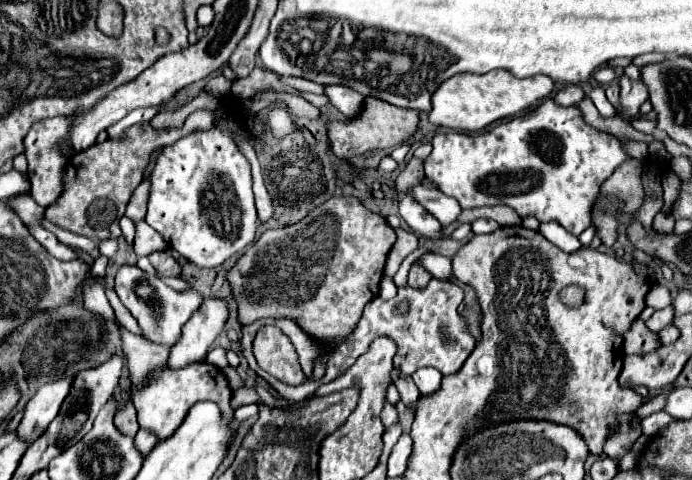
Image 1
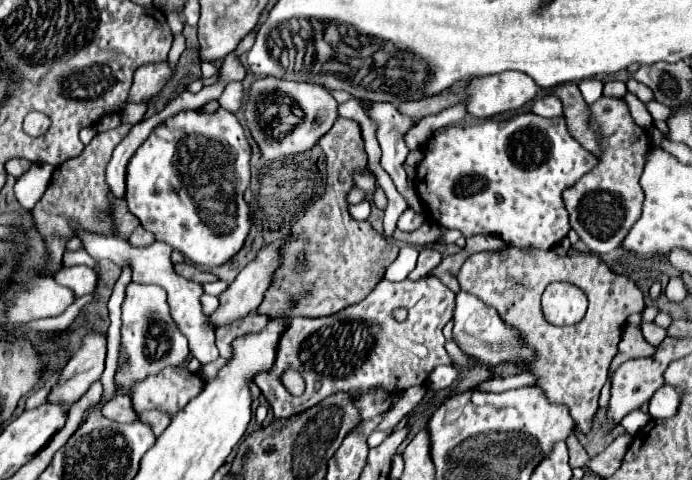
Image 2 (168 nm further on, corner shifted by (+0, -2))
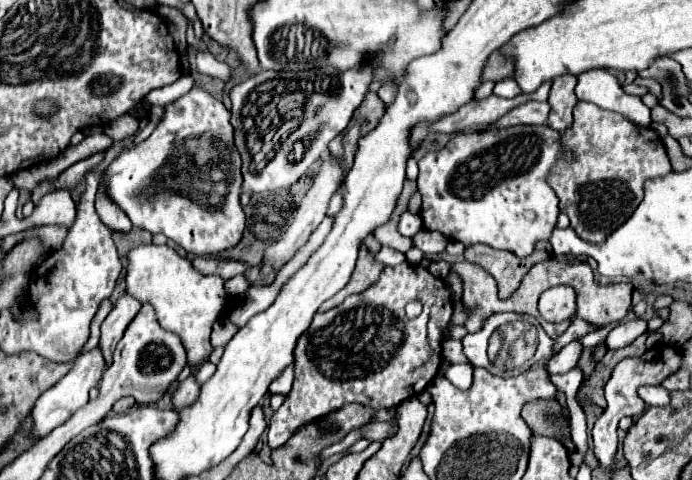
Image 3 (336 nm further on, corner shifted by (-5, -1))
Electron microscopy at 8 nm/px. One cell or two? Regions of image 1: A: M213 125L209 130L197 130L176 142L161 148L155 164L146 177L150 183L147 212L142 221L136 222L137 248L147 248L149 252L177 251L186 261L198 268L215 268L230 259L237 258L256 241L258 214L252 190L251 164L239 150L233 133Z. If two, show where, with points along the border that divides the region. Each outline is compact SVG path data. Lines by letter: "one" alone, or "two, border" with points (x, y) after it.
A: two, border (144, 218), (158, 233), (169, 248)

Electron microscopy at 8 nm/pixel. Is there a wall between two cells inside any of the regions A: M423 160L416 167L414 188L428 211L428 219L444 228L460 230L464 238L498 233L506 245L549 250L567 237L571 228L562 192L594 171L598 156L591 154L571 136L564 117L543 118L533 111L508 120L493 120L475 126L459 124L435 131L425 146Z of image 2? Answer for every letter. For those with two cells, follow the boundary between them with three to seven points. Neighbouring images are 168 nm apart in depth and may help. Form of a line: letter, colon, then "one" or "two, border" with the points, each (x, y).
A: one

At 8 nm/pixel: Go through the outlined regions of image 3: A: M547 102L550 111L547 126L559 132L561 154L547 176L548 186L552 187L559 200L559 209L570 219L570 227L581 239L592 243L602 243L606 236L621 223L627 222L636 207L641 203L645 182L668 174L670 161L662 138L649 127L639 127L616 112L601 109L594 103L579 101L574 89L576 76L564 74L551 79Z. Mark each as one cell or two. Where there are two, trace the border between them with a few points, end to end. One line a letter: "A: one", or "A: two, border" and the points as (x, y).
A: two, border (579, 101), (572, 109), (571, 122), (559, 132)

